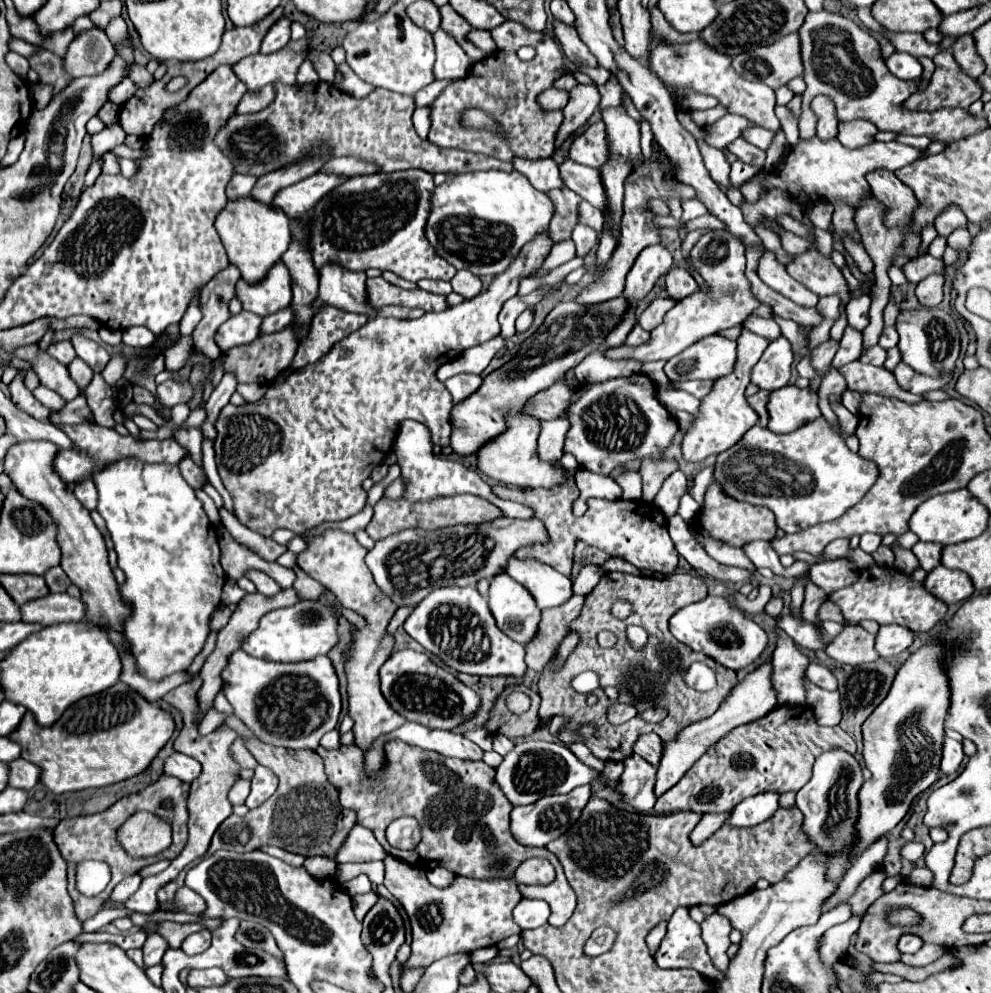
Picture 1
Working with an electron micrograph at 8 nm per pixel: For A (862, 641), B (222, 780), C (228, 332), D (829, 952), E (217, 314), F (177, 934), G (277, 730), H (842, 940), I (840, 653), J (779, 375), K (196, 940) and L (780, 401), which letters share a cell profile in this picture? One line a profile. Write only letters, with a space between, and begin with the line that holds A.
A I
B
C
D H
E
F
G
J
K
L

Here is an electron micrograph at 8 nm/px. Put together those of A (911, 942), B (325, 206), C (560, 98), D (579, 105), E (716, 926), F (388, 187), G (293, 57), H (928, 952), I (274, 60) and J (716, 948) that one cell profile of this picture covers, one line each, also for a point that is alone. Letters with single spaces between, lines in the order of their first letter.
A
B F
C
D
E J
G I
H

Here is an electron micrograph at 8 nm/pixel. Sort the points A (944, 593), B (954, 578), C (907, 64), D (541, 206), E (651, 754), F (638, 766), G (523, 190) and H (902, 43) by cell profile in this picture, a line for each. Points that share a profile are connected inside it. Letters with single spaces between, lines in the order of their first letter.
A B
C
D G
E
F
H

